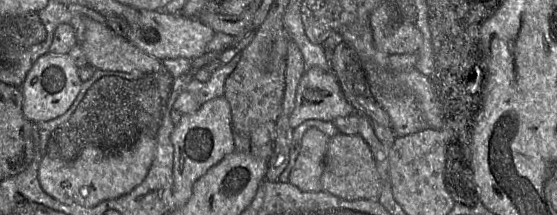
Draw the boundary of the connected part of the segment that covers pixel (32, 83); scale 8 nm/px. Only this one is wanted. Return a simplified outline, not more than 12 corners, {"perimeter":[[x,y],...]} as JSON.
{"perimeter":[[69,54],[39,57],[21,86],[25,118],[62,116],[81,90]]}

